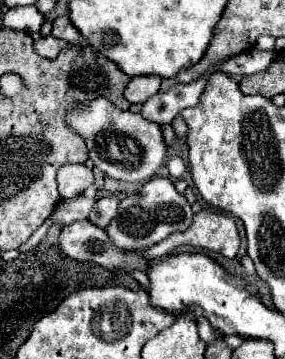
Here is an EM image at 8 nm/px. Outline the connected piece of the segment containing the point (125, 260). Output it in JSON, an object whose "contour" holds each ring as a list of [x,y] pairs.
{"contour":[[[89,220],[63,226],[59,234],[59,252],[73,260],[93,260],[107,270],[131,272],[133,268],[139,268],[145,272],[149,266],[149,260],[113,246],[107,232],[93,226]]]}

